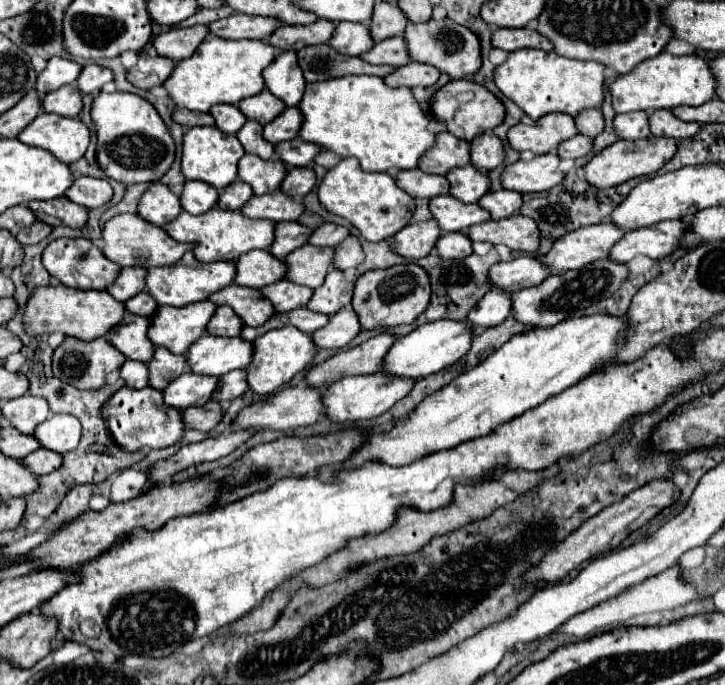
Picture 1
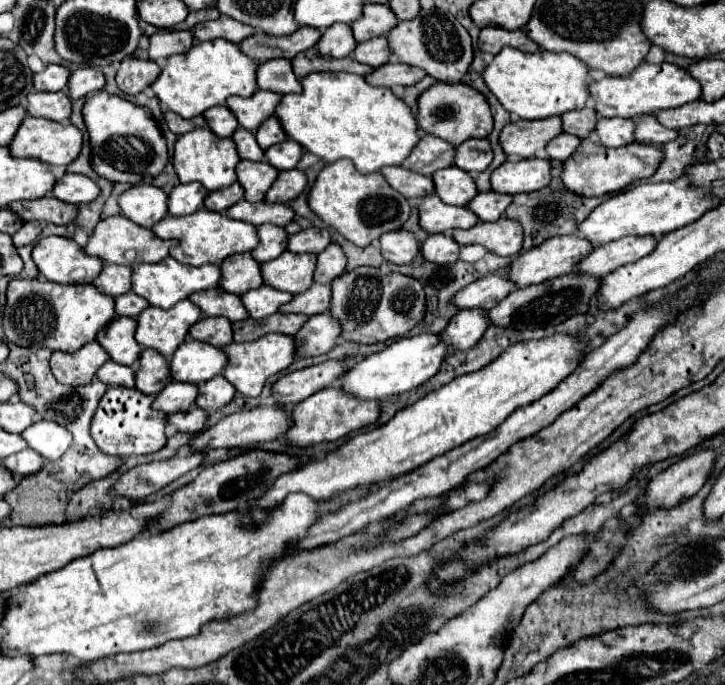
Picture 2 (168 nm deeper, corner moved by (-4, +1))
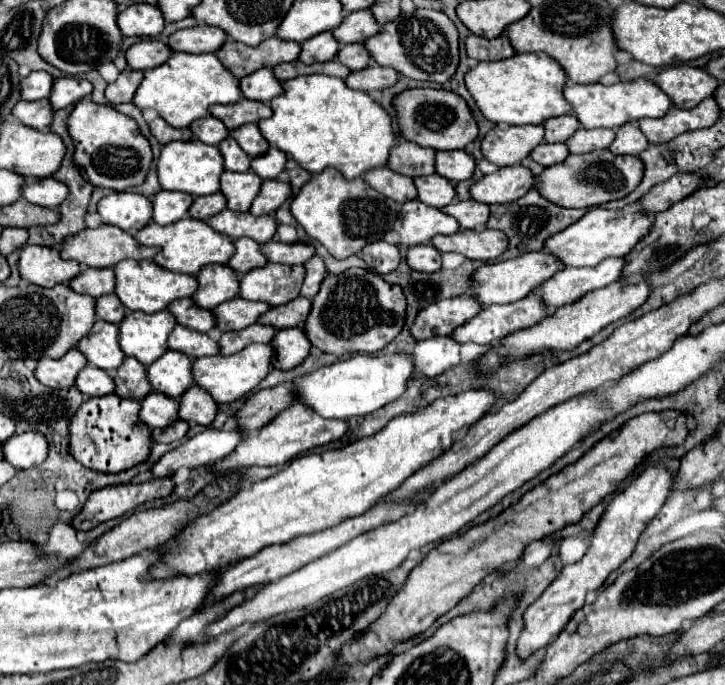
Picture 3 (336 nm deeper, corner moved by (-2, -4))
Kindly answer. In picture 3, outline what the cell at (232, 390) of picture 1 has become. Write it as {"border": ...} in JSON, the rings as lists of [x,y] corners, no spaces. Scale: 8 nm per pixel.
{"border":[[[191,386],[183,396],[179,398],[179,420],[195,422],[195,424],[211,424],[217,414],[217,402],[201,388]]]}

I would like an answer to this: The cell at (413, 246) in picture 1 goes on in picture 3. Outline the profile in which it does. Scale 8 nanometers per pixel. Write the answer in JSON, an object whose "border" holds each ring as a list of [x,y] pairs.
{"border":[[[385,240],[367,244],[367,248],[363,248],[363,252],[361,252],[361,258],[365,260],[367,268],[377,274],[393,272],[397,268],[397,264],[401,262],[401,254],[399,254],[397,246],[385,242]]]}

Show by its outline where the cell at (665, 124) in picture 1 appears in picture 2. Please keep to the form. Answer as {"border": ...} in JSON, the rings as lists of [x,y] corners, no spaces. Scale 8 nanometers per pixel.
{"border":[[[641,115],[637,119],[637,129],[635,129],[635,141],[637,143],[665,145],[665,143],[677,139],[677,135],[679,133],[675,129],[661,127],[661,123],[657,123],[655,115]]]}

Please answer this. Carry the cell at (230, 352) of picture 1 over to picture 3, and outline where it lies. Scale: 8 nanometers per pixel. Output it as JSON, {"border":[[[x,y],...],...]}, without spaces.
{"border":[[[167,350],[147,368],[147,380],[155,392],[179,398],[191,384],[191,360],[181,352]]]}

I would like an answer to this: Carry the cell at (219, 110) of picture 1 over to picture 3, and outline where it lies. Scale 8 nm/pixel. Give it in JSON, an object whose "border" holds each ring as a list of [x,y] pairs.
{"border":[[[205,116],[205,118],[199,118],[199,120],[193,120],[189,124],[193,136],[205,144],[213,144],[217,146],[221,140],[225,140],[229,136],[227,128],[223,126],[221,120],[213,118],[213,116]]]}

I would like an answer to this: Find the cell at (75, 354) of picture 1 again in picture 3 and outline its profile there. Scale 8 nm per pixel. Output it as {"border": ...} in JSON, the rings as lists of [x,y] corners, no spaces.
{"border":[[[71,348],[63,358],[51,360],[51,358],[41,358],[35,368],[35,378],[49,386],[49,388],[71,388],[75,382],[77,372],[87,364],[85,356],[77,350]]]}

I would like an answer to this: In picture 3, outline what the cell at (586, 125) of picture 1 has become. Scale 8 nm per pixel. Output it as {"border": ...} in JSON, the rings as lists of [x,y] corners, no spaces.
{"border":[[[565,114],[565,116],[559,116],[559,118],[549,118],[543,122],[543,128],[545,128],[545,142],[565,142],[569,140],[569,136],[579,128],[579,122],[575,122],[575,116],[573,114]]]}

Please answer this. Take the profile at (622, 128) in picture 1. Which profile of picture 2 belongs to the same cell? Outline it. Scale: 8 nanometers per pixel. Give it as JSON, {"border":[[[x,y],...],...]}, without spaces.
{"border":[[[599,119],[595,135],[599,143],[605,143],[607,147],[623,147],[633,143],[633,131],[635,131],[635,121],[633,119]]]}

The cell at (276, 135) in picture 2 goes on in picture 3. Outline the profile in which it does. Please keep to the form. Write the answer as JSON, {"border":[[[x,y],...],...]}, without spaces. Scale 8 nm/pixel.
{"border":[[[243,124],[243,128],[237,128],[235,132],[229,132],[237,144],[249,154],[249,156],[259,156],[263,152],[267,152],[269,144],[267,140],[261,136],[257,124]]]}

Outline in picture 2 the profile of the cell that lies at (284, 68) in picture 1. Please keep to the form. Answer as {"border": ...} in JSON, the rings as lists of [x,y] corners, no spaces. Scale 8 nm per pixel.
{"border":[[[271,59],[259,65],[257,69],[257,85],[259,89],[267,89],[279,95],[303,91],[301,81],[293,75],[293,67],[289,59]]]}

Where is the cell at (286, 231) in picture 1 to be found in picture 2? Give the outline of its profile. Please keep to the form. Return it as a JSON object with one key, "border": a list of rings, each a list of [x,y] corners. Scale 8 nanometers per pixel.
{"border":[[[261,225],[259,227],[259,239],[261,243],[253,249],[253,257],[259,261],[259,263],[265,263],[265,261],[271,261],[271,259],[277,259],[287,247],[287,239],[289,239],[289,233],[285,231],[285,227],[277,227],[277,225]]]}

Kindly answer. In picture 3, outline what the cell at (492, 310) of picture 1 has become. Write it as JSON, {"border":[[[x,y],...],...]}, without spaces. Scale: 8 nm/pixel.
{"border":[[[435,336],[431,340],[417,342],[413,350],[415,360],[415,376],[439,376],[447,368],[459,364],[459,344],[451,336]]]}

